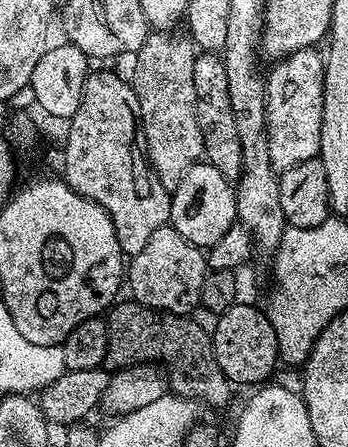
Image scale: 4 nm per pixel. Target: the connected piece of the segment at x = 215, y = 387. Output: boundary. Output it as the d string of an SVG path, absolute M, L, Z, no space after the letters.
M134 299L126 300L120 300L105 317L109 335L106 368L118 371L136 363L161 363L172 394L208 401L211 405L225 404L231 397L233 385L217 363L211 333L191 321L195 319L190 316L162 313Z

